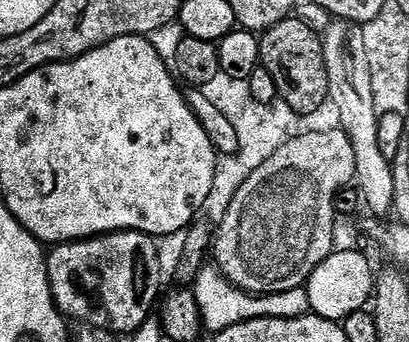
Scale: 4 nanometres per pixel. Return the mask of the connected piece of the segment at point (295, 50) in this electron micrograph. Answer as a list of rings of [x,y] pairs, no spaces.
[[[288,16],[277,24],[268,26],[258,39],[259,62],[262,68],[264,66],[267,69],[267,74],[271,77],[272,84],[279,89],[280,96],[290,102],[292,111],[305,109],[315,98],[311,89],[321,82],[321,66],[317,61],[317,34],[295,17]]]

